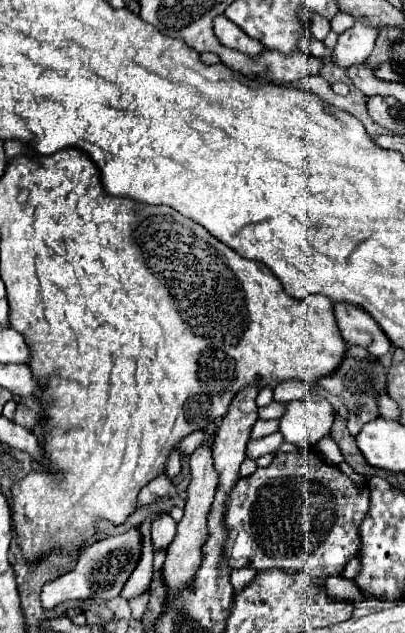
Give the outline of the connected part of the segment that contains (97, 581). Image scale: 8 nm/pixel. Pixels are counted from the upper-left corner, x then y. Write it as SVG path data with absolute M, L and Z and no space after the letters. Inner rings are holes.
M131 527L125 533L111 535L103 541L97 541L95 545L89 545L77 561L77 567L71 573L61 575L59 579L47 583L41 593L41 603L45 609L53 609L57 603L69 601L69 599L113 599L121 593L123 585L127 583L129 575L133 573L135 565L141 557L141 543L143 537L139 533L139 527Z

